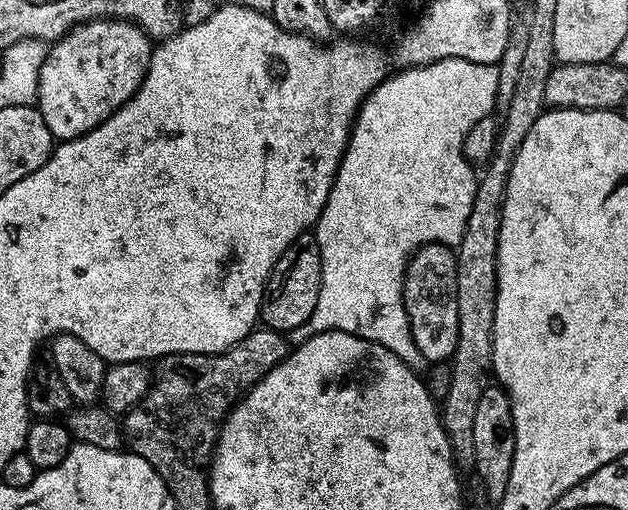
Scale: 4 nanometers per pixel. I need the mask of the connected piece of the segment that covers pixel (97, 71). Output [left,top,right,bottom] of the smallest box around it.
[35,19,153,140]

